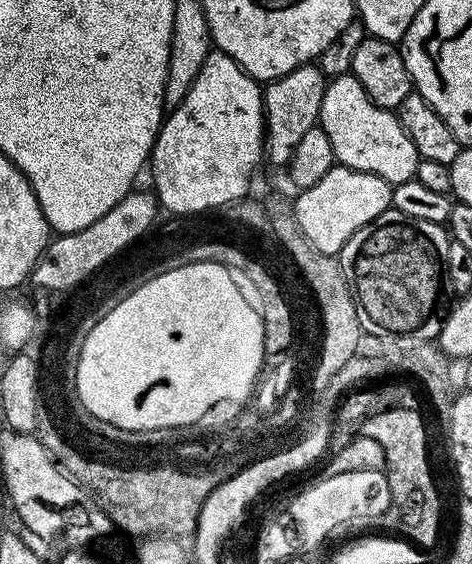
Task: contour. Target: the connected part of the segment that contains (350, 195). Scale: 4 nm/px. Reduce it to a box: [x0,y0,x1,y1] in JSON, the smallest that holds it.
[293,166,392,257]

